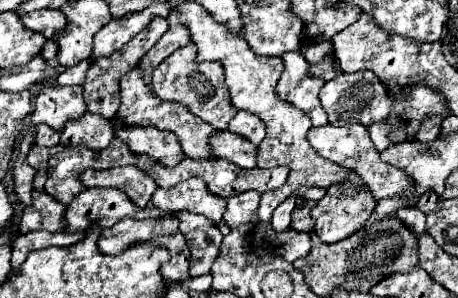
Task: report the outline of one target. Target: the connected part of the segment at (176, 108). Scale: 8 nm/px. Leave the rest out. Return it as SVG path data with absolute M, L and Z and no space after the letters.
M138 68L128 72L122 78L122 82L120 82L120 100L122 100L122 104L120 104L120 108L118 108L116 116L114 116L118 126L154 126L158 130L170 130L180 138L180 144L182 144L184 154L188 158L194 158L194 160L214 158L212 150L210 150L210 138L218 130L212 124L198 118L196 114L192 114L188 110L188 106L178 104L178 102L164 102L164 100L156 98L152 88L144 84L142 74L140 74Z

